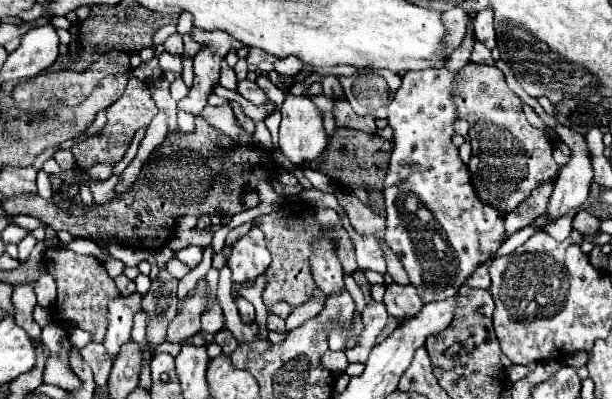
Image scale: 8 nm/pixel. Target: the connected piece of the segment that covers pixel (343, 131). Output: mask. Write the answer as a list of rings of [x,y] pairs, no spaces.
[[[336,128],[336,132],[330,136],[328,146],[320,154],[320,158],[316,158],[314,162],[304,162],[302,168],[322,170],[328,178],[338,182],[338,186],[344,190],[352,190],[354,186],[360,186],[364,190],[368,188],[382,190],[386,170],[388,170],[388,160],[392,154],[390,148],[392,148],[392,142],[382,140],[376,134],[366,134],[366,132],[350,130],[350,128]]]

